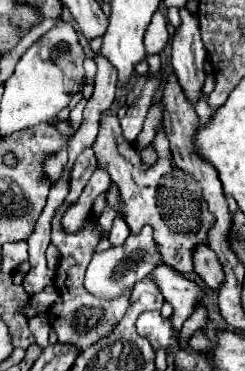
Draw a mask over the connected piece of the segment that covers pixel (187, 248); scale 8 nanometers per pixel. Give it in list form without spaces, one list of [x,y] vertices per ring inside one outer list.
[[[103,116],[101,130],[93,144],[97,162],[107,166],[113,184],[119,190],[123,202],[123,216],[129,224],[131,234],[141,232],[143,226],[153,228],[153,240],[157,240],[157,248],[161,252],[161,262],[169,268],[185,274],[193,270],[193,252],[201,244],[209,244],[209,228],[213,228],[215,216],[205,208],[201,200],[199,184],[181,168],[173,168],[171,158],[157,158],[155,164],[145,166],[139,152],[125,142],[121,136],[119,118]]]

